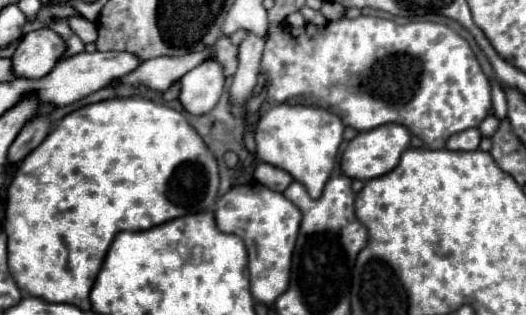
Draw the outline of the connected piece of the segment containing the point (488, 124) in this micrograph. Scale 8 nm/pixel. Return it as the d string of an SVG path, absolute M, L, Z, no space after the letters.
M488 115L488 117L482 121L482 125L478 127L480 133L482 133L482 137L492 137L494 131L496 131L496 127L498 127L498 123L500 123L500 121L498 121L494 115Z

